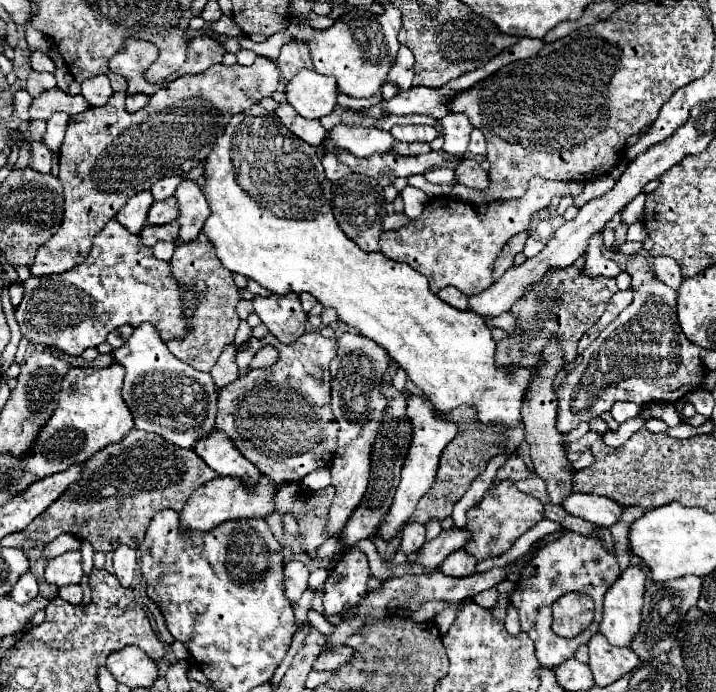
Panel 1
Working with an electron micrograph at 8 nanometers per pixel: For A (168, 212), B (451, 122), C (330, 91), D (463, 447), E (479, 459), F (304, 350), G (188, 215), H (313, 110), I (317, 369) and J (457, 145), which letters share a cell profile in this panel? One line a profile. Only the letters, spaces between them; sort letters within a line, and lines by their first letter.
A
B J
C H
D E
F I
G

